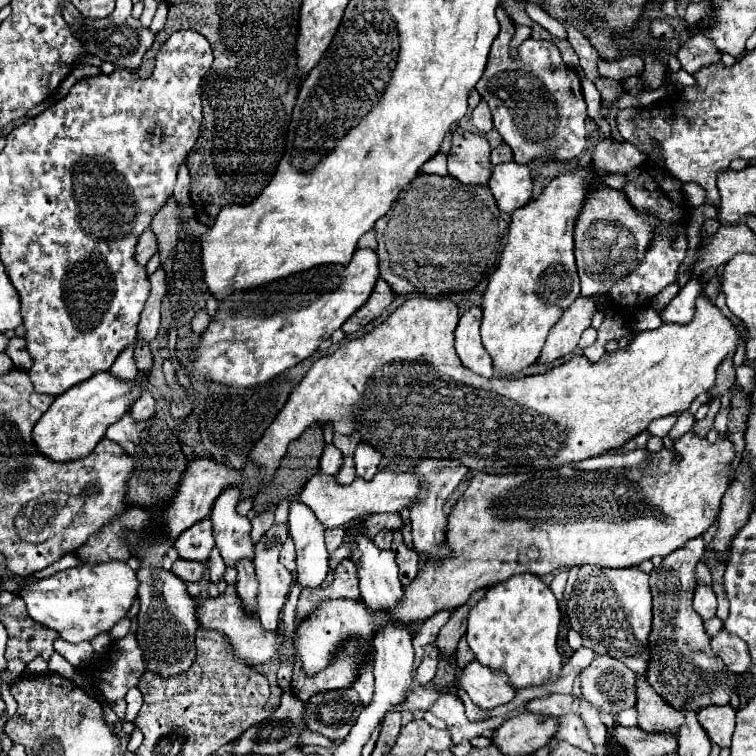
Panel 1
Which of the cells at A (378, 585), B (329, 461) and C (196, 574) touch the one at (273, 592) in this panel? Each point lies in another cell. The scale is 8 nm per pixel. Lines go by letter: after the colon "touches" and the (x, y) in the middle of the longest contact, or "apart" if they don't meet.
A: apart
B: apart
C: apart

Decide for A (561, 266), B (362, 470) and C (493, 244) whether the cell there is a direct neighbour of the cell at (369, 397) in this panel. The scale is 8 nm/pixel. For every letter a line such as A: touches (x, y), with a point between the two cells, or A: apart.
A: touches (505, 376)
B: touches (373, 447)
C: touches (436, 296)

